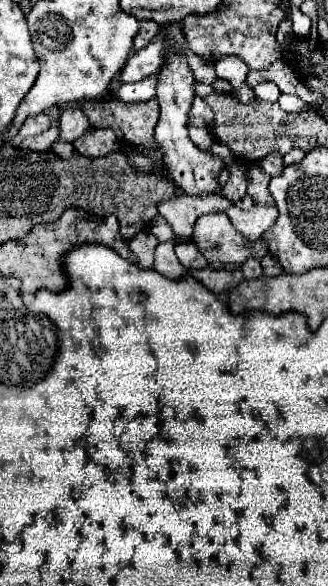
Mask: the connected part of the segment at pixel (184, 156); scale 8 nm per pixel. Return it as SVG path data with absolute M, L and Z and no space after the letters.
M169 53L165 57L163 67L159 69L159 73L155 77L157 77L157 101L161 105L159 123L155 127L155 141L157 141L157 147L161 147L161 151L163 151L163 165L169 173L169 177L187 195L201 195L201 193L215 191L217 177L225 165L223 165L221 157L195 147L187 135L187 113L191 109L191 101L195 95L195 79L187 65L185 55Z

